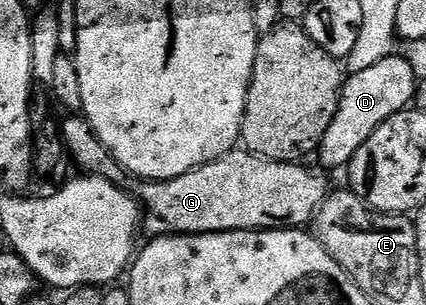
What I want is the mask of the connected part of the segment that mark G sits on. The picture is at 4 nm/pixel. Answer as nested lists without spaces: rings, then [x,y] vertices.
[[[233,148],[223,158],[214,160],[210,164],[200,166],[196,170],[186,172],[177,178],[171,178],[165,182],[150,182],[147,180],[141,181],[140,194],[138,193],[139,201],[142,203],[142,230],[148,236],[163,236],[165,234],[217,234],[218,232],[226,232],[227,230],[298,230],[308,225],[315,219],[316,213],[320,210],[320,205],[330,193],[330,185],[323,178],[325,175],[319,169],[307,170],[307,165],[297,164],[294,162],[275,162],[269,158],[260,158],[256,154],[250,153],[243,148]]]

